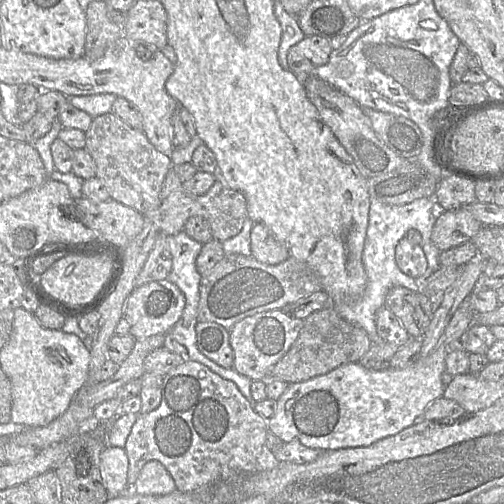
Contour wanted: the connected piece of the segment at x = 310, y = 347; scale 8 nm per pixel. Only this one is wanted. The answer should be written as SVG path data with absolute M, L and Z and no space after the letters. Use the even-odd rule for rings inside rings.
M329 306L312 313L304 320L298 338L273 367L271 379L280 379L288 384L306 381L324 375L342 364L358 362L371 346L363 328L348 322Z

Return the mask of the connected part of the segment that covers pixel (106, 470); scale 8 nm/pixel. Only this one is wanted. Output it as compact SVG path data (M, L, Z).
M106 446L100 456L100 472L109 496L131 492L127 484L128 458L124 448Z

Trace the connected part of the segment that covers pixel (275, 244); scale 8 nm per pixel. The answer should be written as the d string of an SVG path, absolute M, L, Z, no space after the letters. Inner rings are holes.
M255 223L250 233L251 256L268 265L277 265L286 261L289 251L279 242L262 223Z

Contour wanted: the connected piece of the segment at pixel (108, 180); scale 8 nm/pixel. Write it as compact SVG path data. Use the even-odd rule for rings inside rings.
M110 112L93 118L85 136L85 149L95 163L96 177L104 182L111 199L142 215L160 206L161 187L172 161L155 149L143 131L133 129Z

